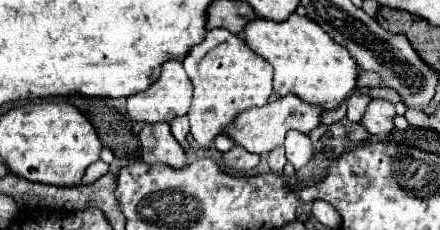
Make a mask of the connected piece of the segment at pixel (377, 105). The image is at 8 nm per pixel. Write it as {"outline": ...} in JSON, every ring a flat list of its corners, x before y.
{"outline":[[372,100,362,118,362,126,374,136,384,136,392,132,394,116,394,104,390,104,388,100]]}

